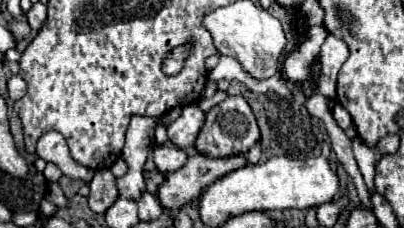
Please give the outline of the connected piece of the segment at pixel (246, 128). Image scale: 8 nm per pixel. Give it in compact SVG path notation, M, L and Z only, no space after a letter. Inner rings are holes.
M228 96L224 102L206 112L206 120L200 128L200 134L196 136L194 148L208 158L228 158L236 154L248 154L248 150L258 142L260 130L248 102L242 96Z

